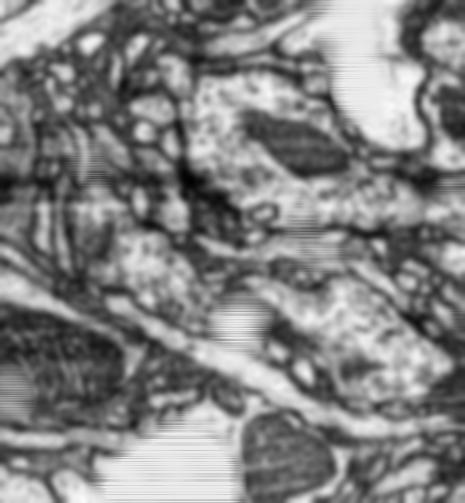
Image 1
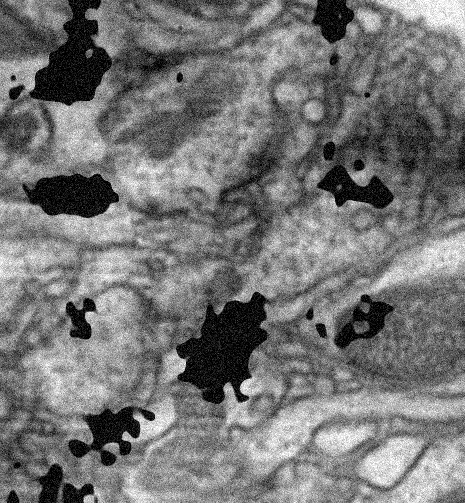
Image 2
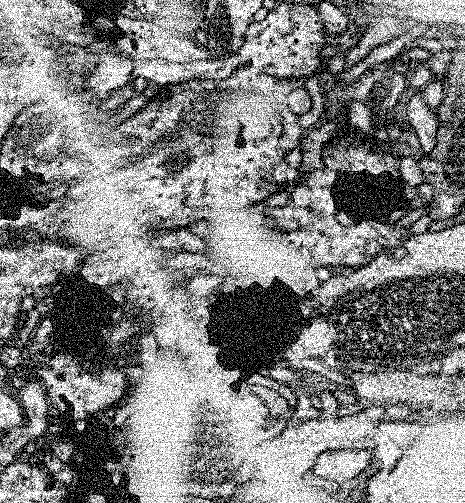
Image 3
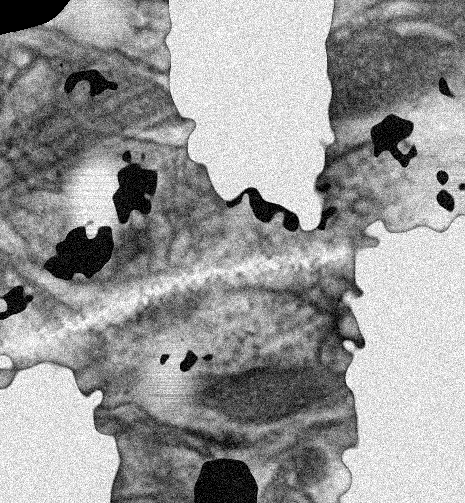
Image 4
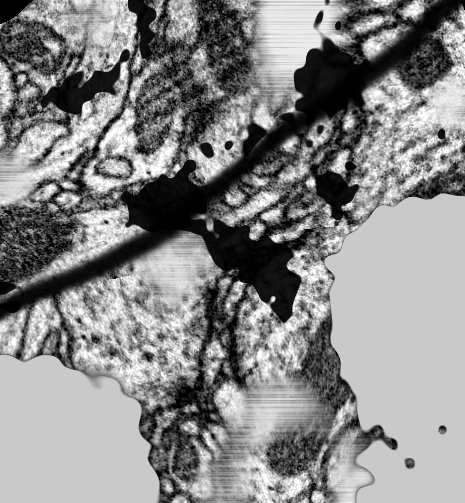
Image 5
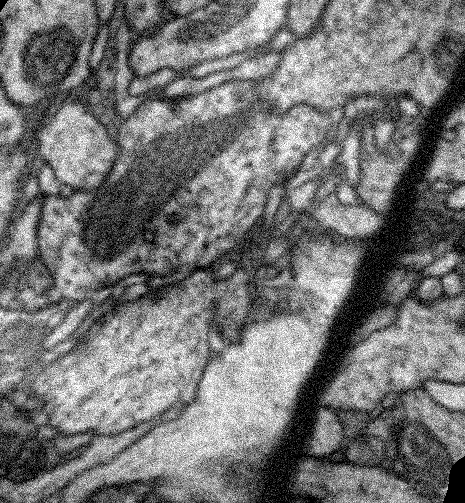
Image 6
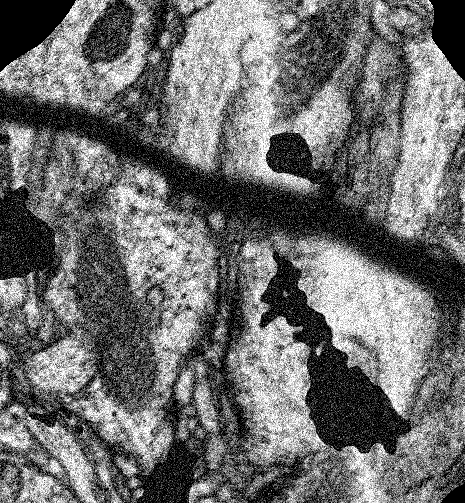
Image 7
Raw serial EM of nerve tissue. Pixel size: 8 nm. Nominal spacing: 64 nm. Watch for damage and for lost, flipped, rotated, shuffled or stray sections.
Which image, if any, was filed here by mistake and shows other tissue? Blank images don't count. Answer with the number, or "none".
none

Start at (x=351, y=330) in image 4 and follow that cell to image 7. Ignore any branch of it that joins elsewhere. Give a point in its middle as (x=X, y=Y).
(x=184, y=395)

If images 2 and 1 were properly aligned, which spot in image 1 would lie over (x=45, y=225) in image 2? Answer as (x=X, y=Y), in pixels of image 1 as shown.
(x=421, y=215)

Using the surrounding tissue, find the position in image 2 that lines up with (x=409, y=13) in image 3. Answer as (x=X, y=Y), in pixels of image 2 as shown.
(x=410, y=18)

